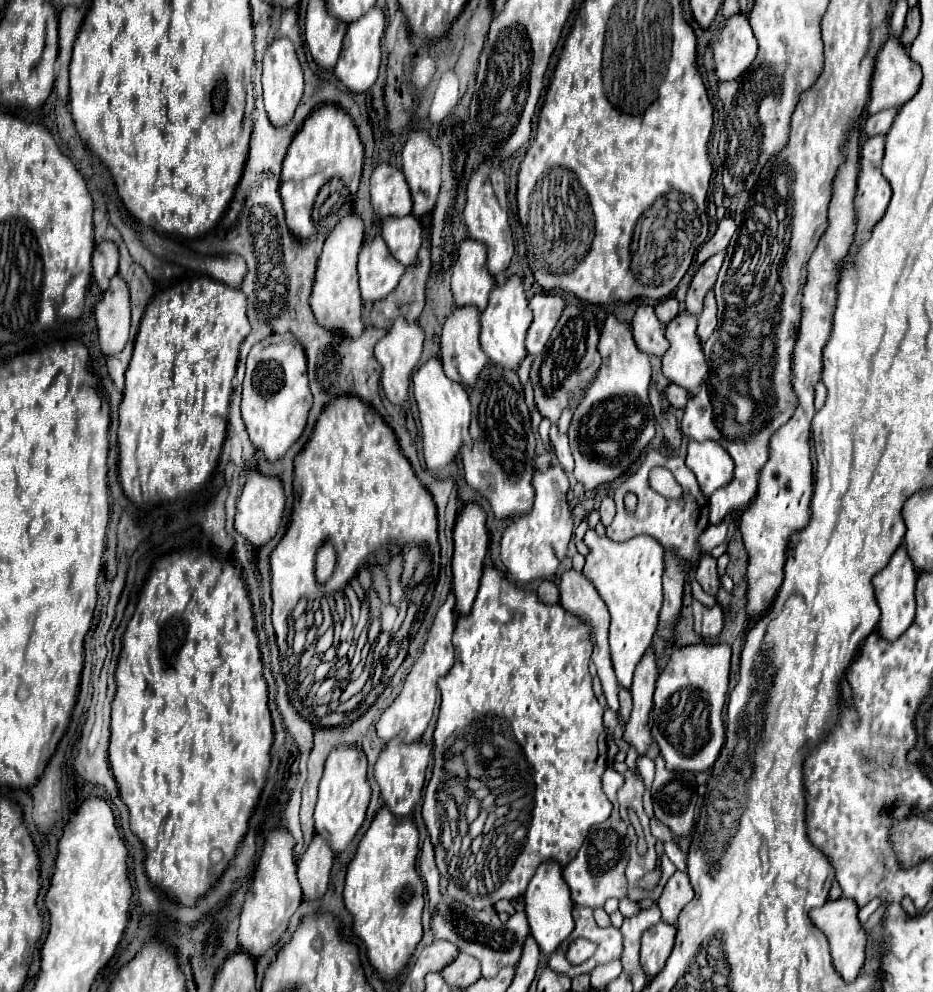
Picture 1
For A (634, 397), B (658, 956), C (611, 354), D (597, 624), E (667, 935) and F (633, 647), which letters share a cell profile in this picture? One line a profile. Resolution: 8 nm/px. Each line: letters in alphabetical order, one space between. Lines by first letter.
A C
B E
D
F

